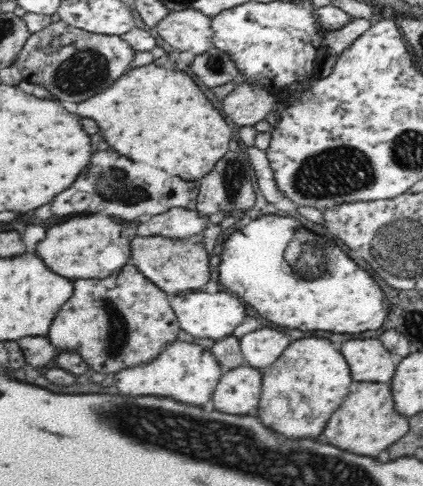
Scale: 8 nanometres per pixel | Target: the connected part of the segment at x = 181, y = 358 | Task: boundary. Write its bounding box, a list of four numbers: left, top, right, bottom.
[114,340,223,407]

